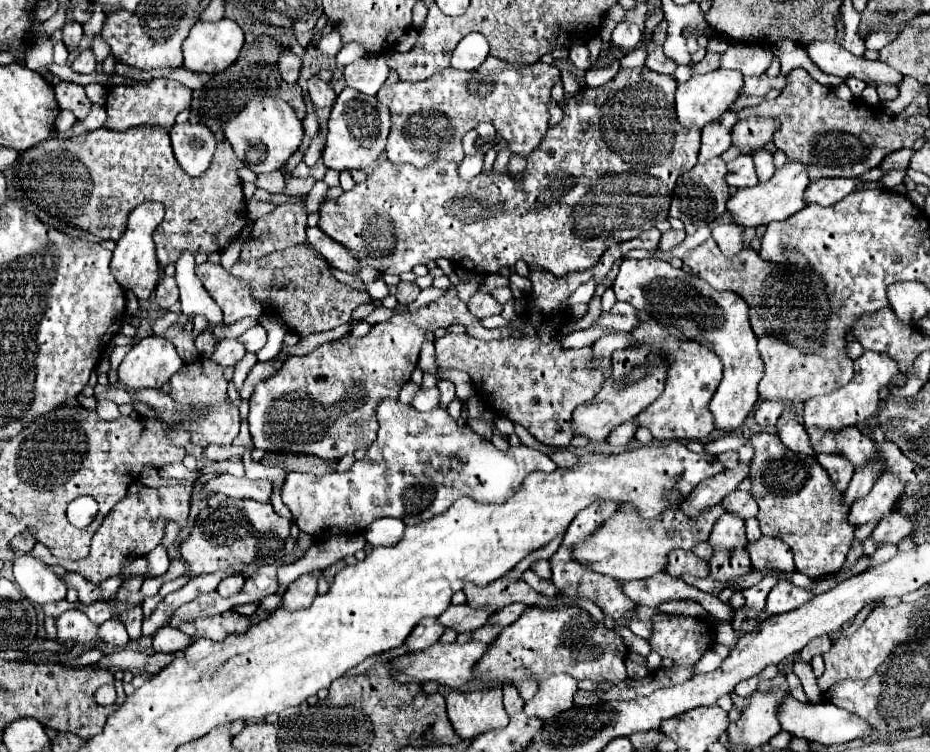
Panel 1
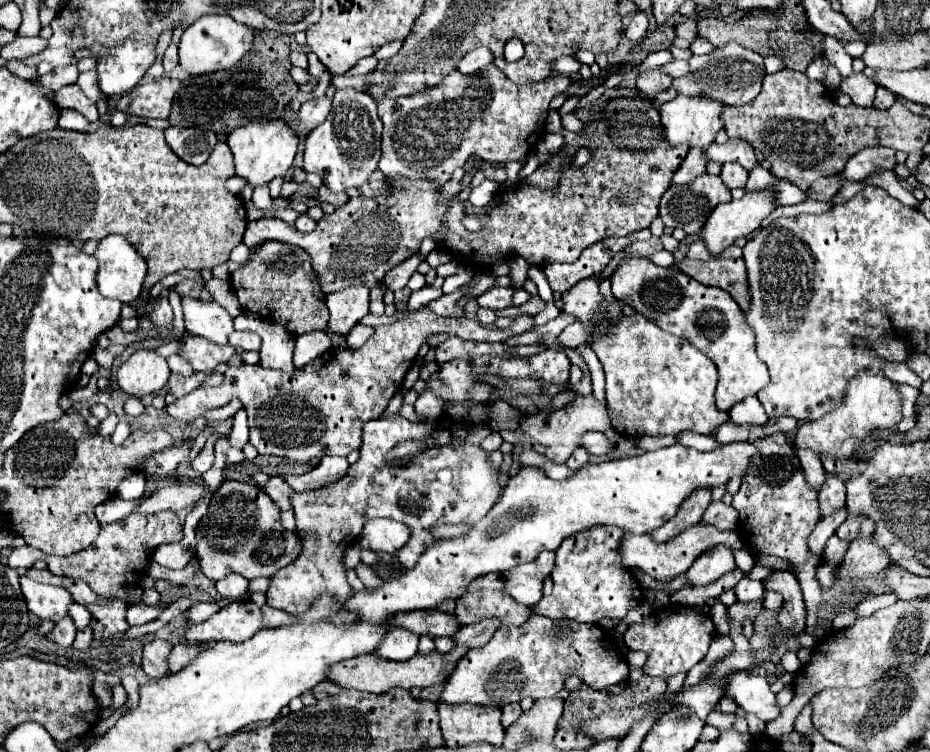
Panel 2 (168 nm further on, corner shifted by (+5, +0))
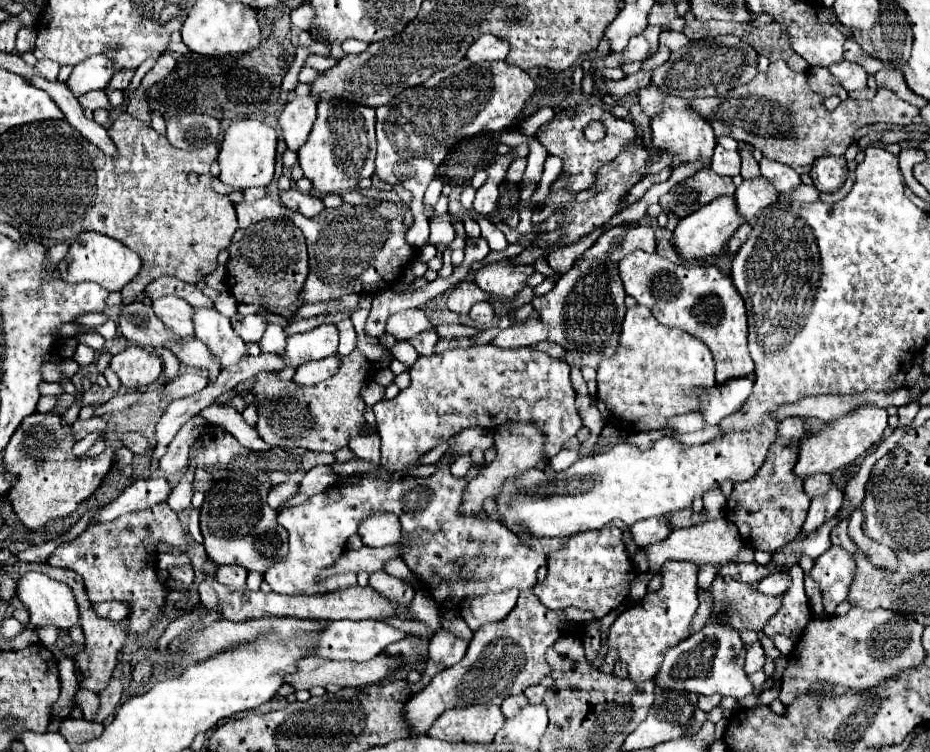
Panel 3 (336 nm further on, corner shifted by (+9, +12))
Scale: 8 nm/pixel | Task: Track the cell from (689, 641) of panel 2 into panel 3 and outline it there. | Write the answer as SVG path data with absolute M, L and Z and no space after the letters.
M666 563L666 567L662 567L662 587L648 593L612 623L608 647L618 649L618 661L628 665L628 677L632 681L654 679L664 661L664 653L690 637L692 619L698 609L698 569L696 563Z

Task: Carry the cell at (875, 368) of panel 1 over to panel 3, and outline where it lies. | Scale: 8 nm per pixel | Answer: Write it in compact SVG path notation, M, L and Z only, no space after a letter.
M864 405L864 407L858 407L834 421L814 427L806 437L800 439L800 445L798 445L800 453L798 453L798 463L794 467L794 473L798 477L806 477L806 475L814 475L814 473L832 475L836 469L854 463L874 443L878 443L886 425L888 425L886 409L880 409L874 405Z

